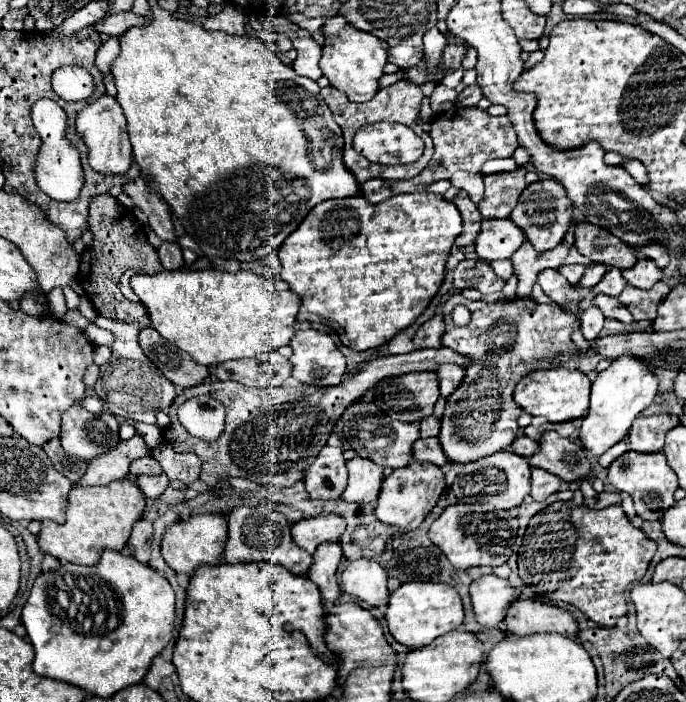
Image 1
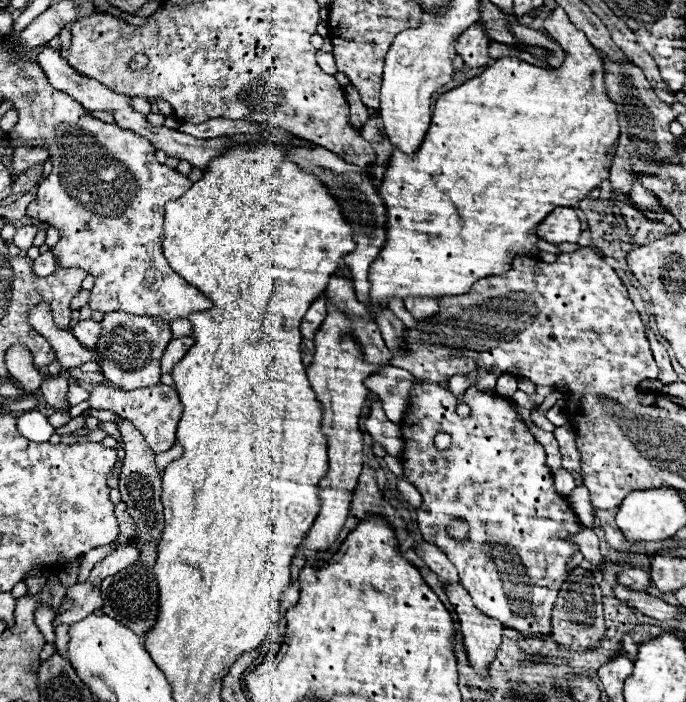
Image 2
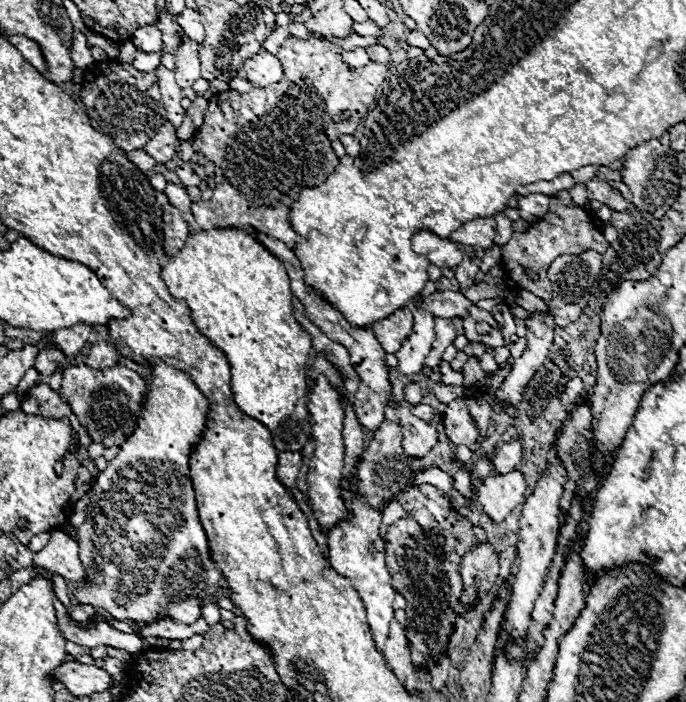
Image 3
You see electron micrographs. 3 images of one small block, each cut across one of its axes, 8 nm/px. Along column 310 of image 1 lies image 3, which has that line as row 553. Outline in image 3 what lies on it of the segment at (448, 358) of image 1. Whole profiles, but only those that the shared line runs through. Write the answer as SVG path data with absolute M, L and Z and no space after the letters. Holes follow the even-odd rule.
M412 486L398 496L398 502L408 516L390 524L386 532L386 566L394 580L392 586L408 600L404 610L408 616L406 626L412 644L412 664L414 668L424 668L428 654L434 654L436 658L444 656L444 644L450 638L452 622L458 616L454 606L458 606L458 596L462 592L462 578L458 576L460 554L456 548L460 542L466 542L468 548L474 542L474 532L470 520L454 512L444 492L438 492L434 486L428 486L428 496L424 496L418 486Z

